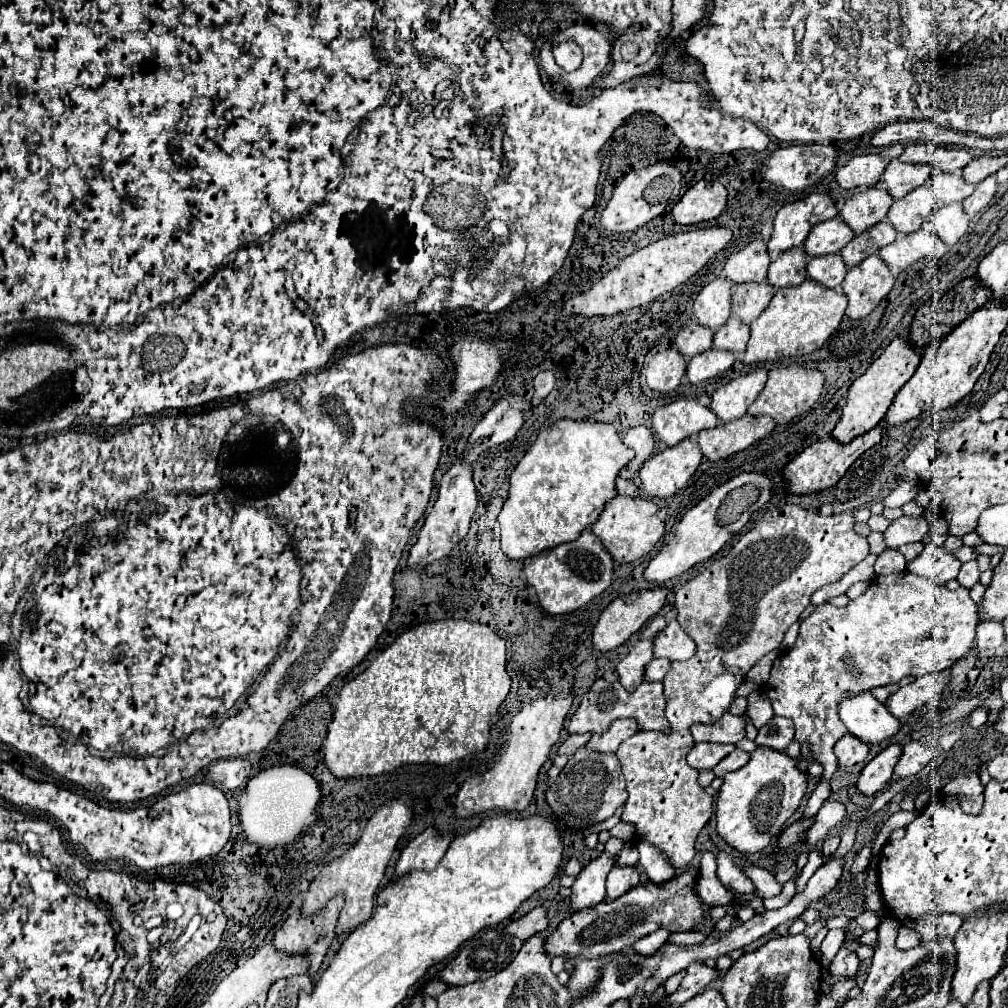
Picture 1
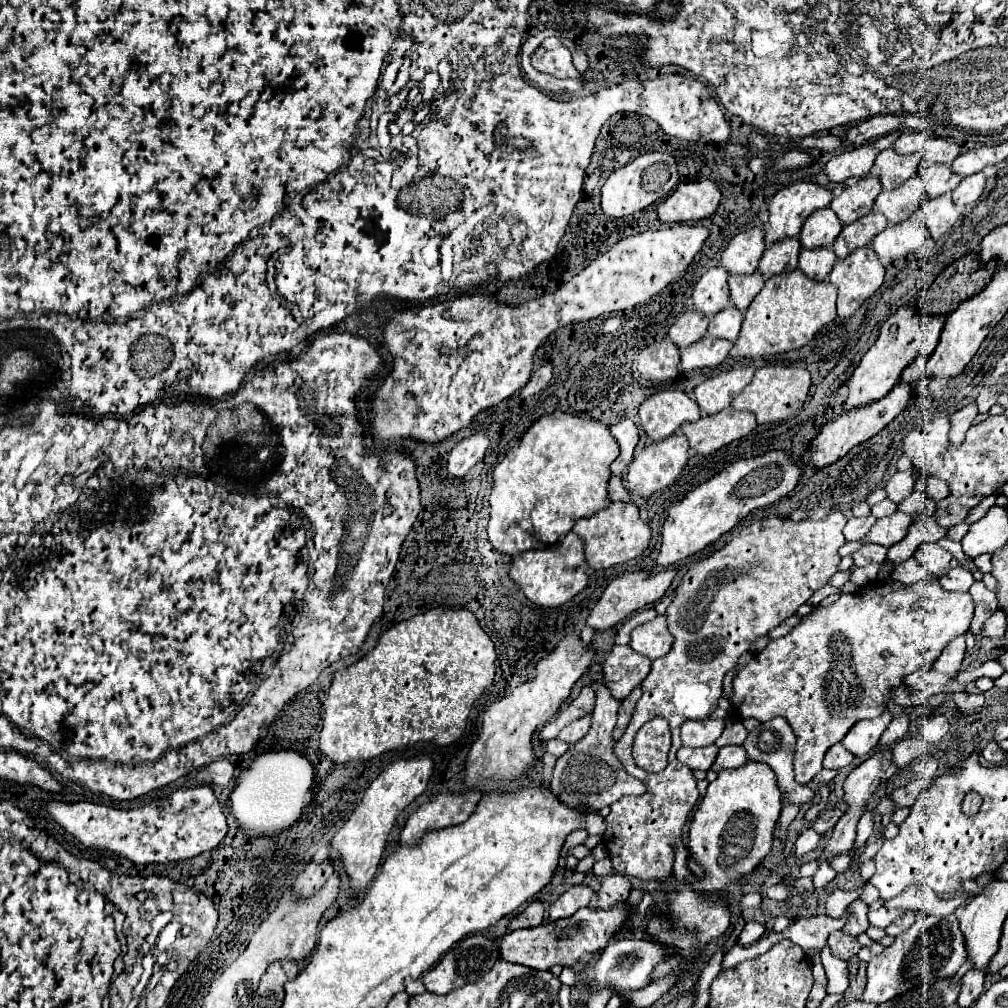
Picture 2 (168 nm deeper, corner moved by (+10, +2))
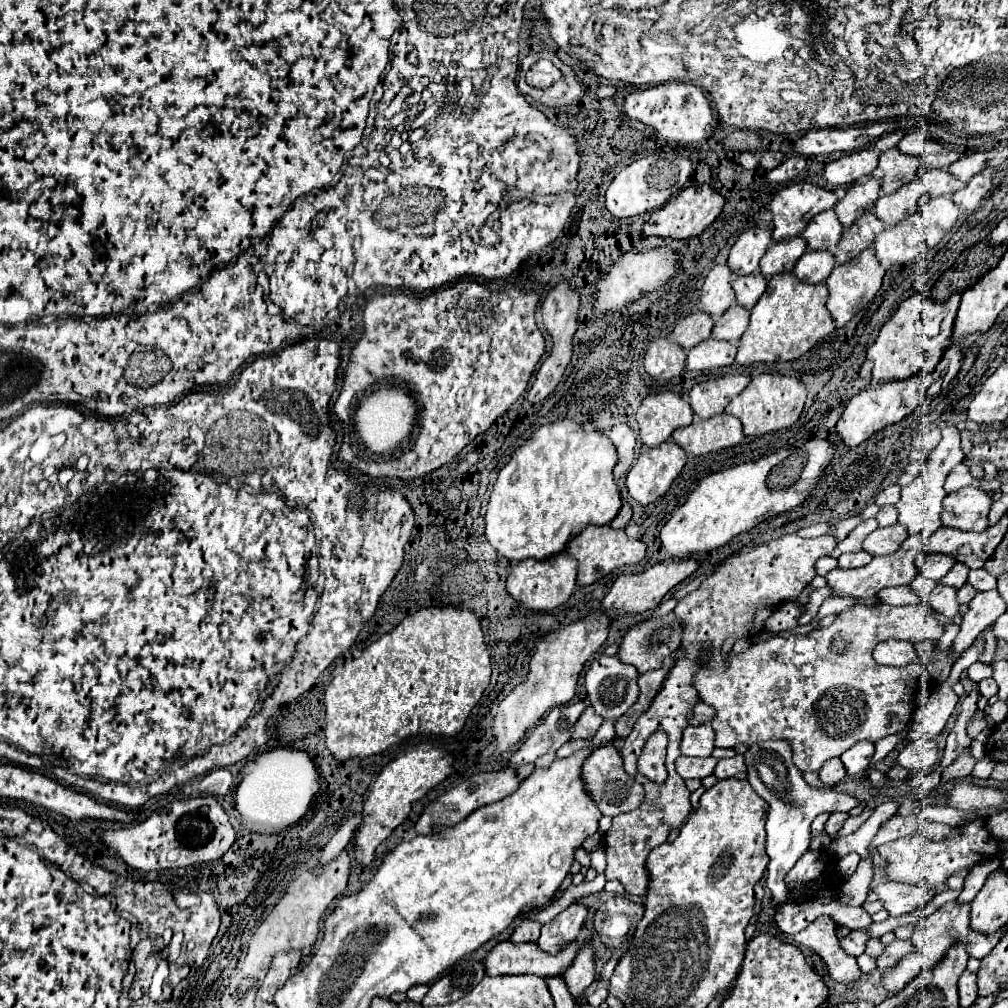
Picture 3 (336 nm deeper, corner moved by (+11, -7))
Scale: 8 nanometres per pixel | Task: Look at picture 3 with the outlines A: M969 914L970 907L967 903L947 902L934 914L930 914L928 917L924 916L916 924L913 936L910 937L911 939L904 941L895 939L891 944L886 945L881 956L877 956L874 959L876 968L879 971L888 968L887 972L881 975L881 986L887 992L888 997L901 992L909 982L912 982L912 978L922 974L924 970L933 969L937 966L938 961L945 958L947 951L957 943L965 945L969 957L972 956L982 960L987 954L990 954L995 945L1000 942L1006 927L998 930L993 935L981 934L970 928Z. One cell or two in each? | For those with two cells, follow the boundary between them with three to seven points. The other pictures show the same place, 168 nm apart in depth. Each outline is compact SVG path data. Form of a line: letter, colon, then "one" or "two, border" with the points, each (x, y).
A: two, border (911, 939), (913, 948), (887, 967)

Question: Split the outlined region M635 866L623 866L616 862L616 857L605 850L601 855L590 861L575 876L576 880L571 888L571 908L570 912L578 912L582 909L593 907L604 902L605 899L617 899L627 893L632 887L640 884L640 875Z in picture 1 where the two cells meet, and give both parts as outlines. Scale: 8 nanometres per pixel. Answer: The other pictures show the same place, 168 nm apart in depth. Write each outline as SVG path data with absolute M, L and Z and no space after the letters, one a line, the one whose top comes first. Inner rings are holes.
M604 850L598 858L582 867L571 888L570 912L599 905L607 899L607 876L614 862L616 857Z
M614 862L607 876L607 899L617 899L640 884L640 875L636 869L635 866L623 866Z

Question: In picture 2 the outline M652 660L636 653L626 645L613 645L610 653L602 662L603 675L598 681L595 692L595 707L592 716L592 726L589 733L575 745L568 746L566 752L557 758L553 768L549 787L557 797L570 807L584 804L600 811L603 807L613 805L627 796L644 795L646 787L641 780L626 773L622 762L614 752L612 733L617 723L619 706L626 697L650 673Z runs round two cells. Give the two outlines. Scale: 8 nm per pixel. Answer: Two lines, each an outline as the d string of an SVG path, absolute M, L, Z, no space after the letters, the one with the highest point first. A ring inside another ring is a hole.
M613 645L602 662L601 683L610 696L622 702L650 673L652 660L626 645Z
M598 681L595 692L595 707L592 716L592 726L589 733L575 745L568 746L566 752L557 758L553 768L549 787L557 797L570 807L584 804L600 811L603 807L613 805L627 796L644 795L646 787L641 780L626 773L622 762L614 752L612 733L617 723L617 714L621 702L613 699L610 692Z

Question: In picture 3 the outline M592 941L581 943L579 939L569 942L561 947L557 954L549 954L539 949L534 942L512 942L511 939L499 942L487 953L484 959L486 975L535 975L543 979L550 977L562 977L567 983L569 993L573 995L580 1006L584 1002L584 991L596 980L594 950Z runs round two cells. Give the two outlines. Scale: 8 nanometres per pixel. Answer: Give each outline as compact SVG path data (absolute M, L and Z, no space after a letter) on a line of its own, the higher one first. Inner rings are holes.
M506 939L499 942L487 953L487 957L484 959L486 975L493 977L503 975L535 975L543 979L562 977L565 970L573 964L574 957L577 956L581 946L581 941L576 939L574 942L565 944L554 955L539 949L539 945L534 942L512 942L511 939Z
M591 940L582 943L577 956L574 957L573 964L562 974L562 978L567 983L569 993L573 995L573 998L580 1006L583 1005L585 1000L584 991L596 980L593 949Z

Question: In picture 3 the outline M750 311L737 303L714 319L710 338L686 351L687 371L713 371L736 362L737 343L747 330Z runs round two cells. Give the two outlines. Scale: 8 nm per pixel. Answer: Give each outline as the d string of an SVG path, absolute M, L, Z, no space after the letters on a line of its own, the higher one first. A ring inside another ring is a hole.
M737 303L731 305L723 315L714 319L710 337L713 340L724 340L737 344L747 330L750 321L750 311Z
M711 337L686 351L687 371L713 371L736 362L737 344Z

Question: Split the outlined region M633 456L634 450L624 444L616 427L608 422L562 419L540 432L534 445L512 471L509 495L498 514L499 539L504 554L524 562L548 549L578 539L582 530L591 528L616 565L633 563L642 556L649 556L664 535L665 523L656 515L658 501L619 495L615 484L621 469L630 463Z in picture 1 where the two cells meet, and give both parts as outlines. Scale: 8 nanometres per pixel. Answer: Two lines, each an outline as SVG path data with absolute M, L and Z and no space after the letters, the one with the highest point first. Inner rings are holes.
M562 419L540 432L534 445L512 471L509 495L498 514L499 539L504 554L524 562L548 549L578 539L582 530L597 523L606 503L617 494L615 481L633 456L634 450L624 444L616 427L608 422Z
M616 494L606 503L600 518L597 519L597 523L591 525L591 529L610 553L616 565L633 563L642 556L649 556L653 547L664 535L665 523L657 517L657 511L659 511L659 504L656 499Z

